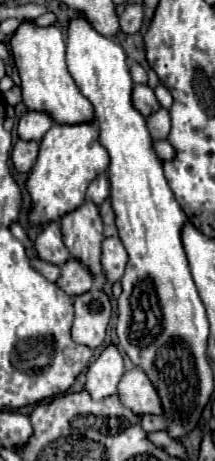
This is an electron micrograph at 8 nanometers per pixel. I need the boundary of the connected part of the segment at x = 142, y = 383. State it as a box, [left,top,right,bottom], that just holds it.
[119,368,163,414]

